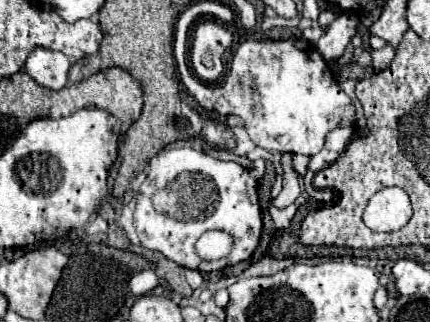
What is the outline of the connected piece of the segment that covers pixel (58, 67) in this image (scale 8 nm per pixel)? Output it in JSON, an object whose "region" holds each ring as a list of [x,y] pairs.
{"region":[[[36,48],[26,58],[24,70],[40,84],[52,90],[60,90],[66,86],[70,60],[62,52],[54,52],[48,48]]]}

